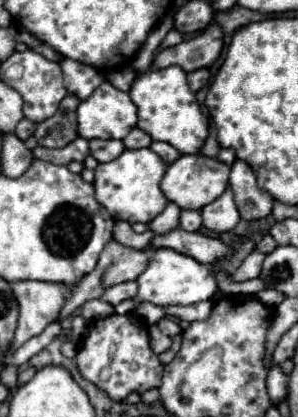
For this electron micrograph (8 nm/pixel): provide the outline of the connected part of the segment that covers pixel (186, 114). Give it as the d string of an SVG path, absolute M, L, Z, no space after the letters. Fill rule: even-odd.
M181 67L141 73L131 85L131 101L137 105L137 127L147 131L155 141L171 143L181 153L197 153L207 139L207 117L201 113L193 91L187 85L187 73Z

